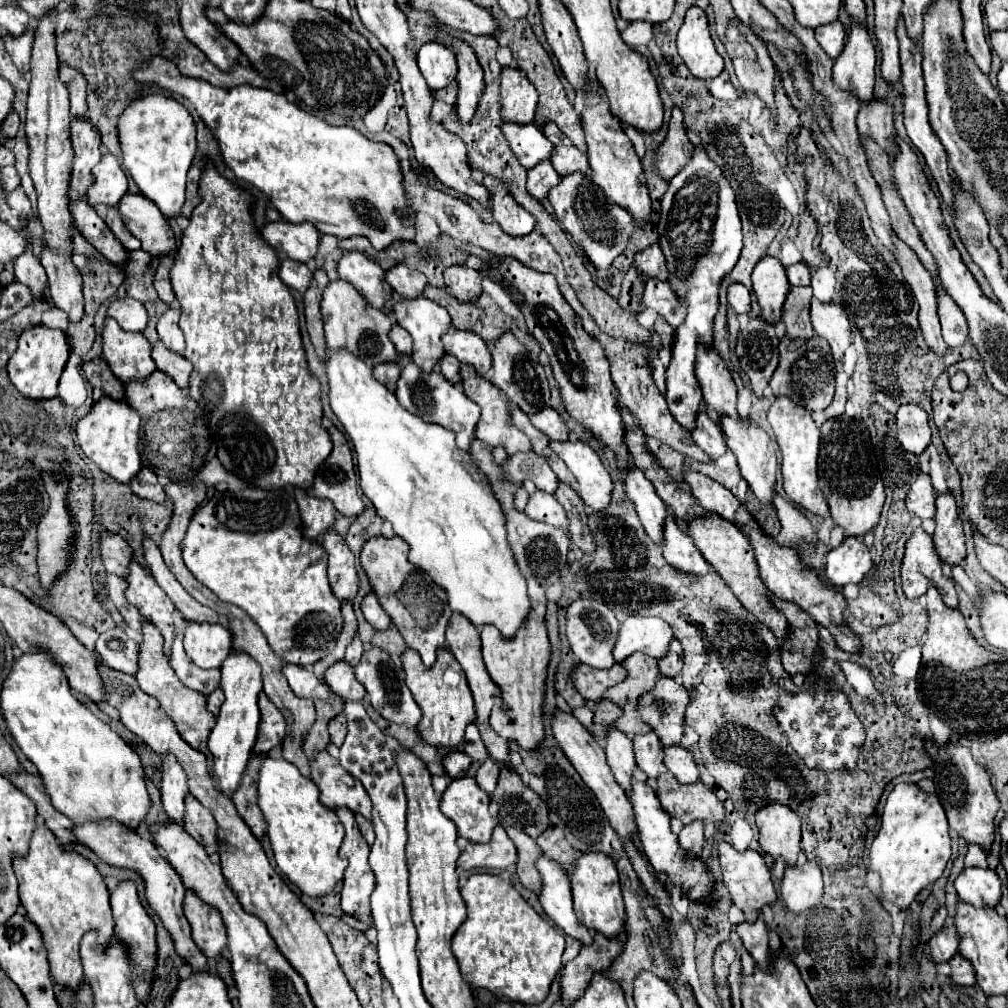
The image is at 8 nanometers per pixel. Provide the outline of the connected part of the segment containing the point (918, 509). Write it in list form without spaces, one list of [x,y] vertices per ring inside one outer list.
[[[920,474],[906,496],[908,512],[922,520],[934,518],[934,500],[936,500],[936,490],[930,484],[930,476]]]

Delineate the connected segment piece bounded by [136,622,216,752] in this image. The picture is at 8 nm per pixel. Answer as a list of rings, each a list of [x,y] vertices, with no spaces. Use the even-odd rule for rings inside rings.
[[[142,622],[142,644],[140,644],[140,658],[138,658],[138,674],[136,674],[136,680],[138,680],[138,686],[154,696],[158,702],[160,702],[160,708],[172,718],[172,722],[176,724],[176,730],[178,734],[196,750],[200,752],[206,752],[206,740],[208,740],[208,734],[210,730],[214,728],[216,724],[216,716],[214,714],[208,714],[206,710],[206,696],[204,694],[198,694],[196,690],[190,690],[186,688],[178,678],[176,674],[172,672],[166,656],[164,656],[164,650],[162,650],[162,634],[158,632],[158,628],[152,624],[152,622]]]

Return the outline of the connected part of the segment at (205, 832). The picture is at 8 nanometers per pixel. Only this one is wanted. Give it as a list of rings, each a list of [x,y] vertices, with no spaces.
[[[192,796],[186,798],[186,820],[184,830],[204,846],[212,862],[218,862],[218,842],[216,842],[216,822],[210,810],[202,808]]]

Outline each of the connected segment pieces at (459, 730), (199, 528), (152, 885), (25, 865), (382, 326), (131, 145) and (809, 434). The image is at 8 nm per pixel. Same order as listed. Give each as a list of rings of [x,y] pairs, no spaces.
[[[406,648],[402,654],[402,664],[406,672],[406,686],[410,688],[416,704],[422,710],[422,720],[416,726],[420,738],[436,748],[456,750],[460,744],[464,744],[464,728],[470,722],[474,722],[474,712],[476,712],[466,676],[462,674],[458,660],[450,654],[448,648],[440,648],[434,666],[424,668],[416,650]]]
[[[252,488],[240,492],[216,492],[194,510],[182,538],[182,558],[200,584],[210,588],[222,602],[234,604],[254,618],[270,642],[270,648],[282,660],[312,666],[334,648],[342,630],[340,600],[330,592],[326,576],[328,558],[324,548],[318,542],[302,538],[300,512],[292,492],[266,492]]]
[[[86,820],[84,824],[76,824],[72,832],[80,844],[86,844],[88,848],[92,848],[104,862],[140,872],[140,876],[146,882],[146,900],[160,916],[164,928],[172,934],[172,940],[174,940],[178,954],[192,966],[194,972],[208,970],[208,960],[192,942],[190,926],[188,926],[188,920],[182,910],[186,888],[184,888],[180,876],[176,874],[176,870],[160,854],[160,850],[150,840],[136,834],[136,830],[130,830],[128,826],[120,826],[120,822],[116,822],[116,820]]]
[[[44,824],[36,826],[28,854],[14,858],[14,872],[20,884],[20,902],[26,908],[26,916],[42,932],[52,978],[62,986],[76,988],[82,982],[82,964],[78,954],[82,936],[90,930],[98,930],[98,940],[106,942],[114,930],[110,894],[102,874],[88,858],[62,848]]]
[[[346,280],[330,282],[322,292],[320,312],[322,312],[322,320],[324,320],[326,344],[330,350],[346,346],[354,356],[362,358],[370,368],[380,362],[398,362],[400,360],[394,344],[388,338],[388,332],[392,328],[390,316],[378,308],[368,306],[368,302],[360,296],[360,292],[350,282],[346,282]]]
[[[150,94],[134,100],[118,122],[122,164],[140,192],[156,202],[166,218],[178,218],[184,204],[186,174],[196,156],[196,128],[190,112],[164,94]]]
[[[778,396],[768,412],[768,422],[772,426],[772,432],[776,436],[776,442],[782,452],[782,480],[784,480],[784,492],[794,502],[804,506],[808,512],[824,516],[828,512],[828,504],[818,490],[818,454],[820,447],[820,429],[810,412],[804,406],[798,406],[786,396]]]

